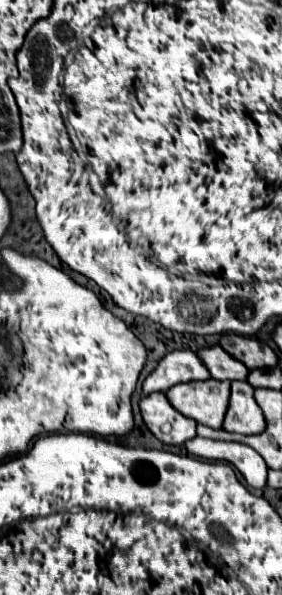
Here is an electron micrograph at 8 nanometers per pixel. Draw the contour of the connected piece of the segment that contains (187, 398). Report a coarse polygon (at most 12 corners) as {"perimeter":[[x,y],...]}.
{"perimeter":[[230,383],[174,385],[166,397],[182,415],[222,429]]}

